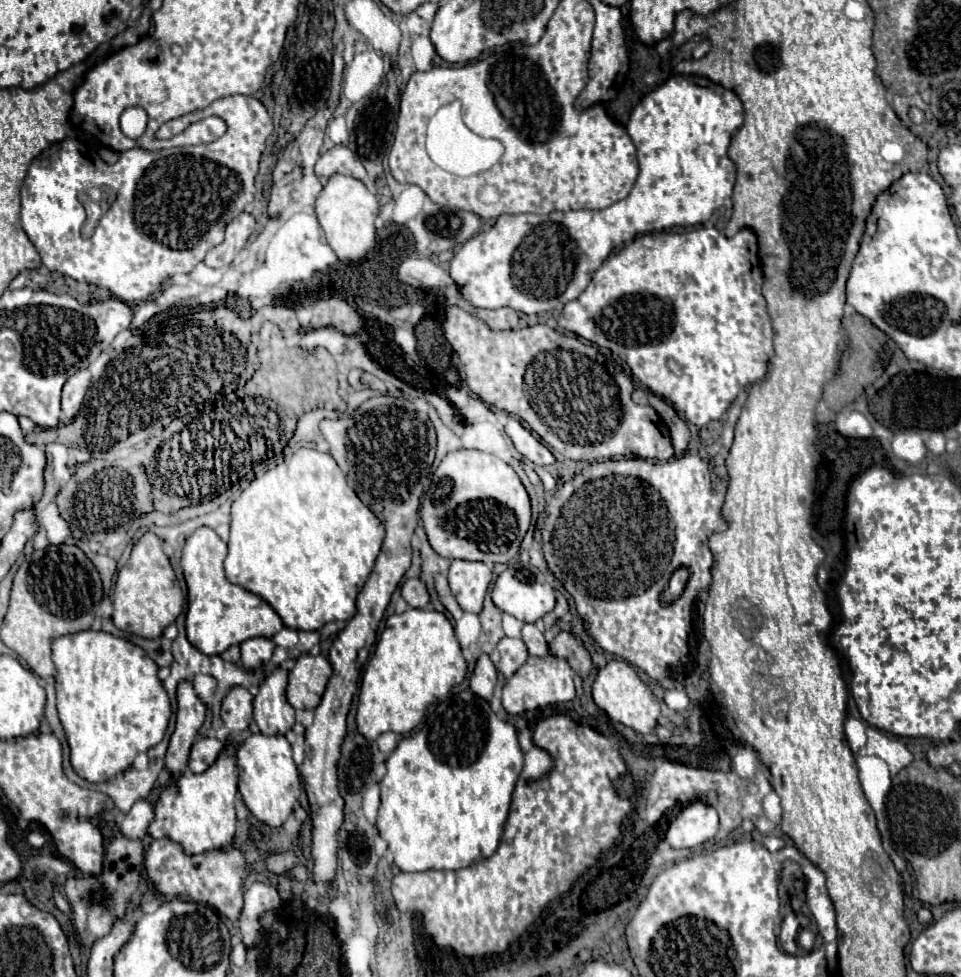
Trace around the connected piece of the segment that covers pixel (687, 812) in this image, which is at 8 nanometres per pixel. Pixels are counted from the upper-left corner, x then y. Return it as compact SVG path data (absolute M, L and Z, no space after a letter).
M690 803L682 813L670 823L666 841L676 849L698 847L704 841L712 839L718 831L718 813L712 805Z

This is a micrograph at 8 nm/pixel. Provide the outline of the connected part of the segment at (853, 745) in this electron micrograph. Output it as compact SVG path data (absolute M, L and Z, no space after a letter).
M846 715L846 721L844 721L844 731L846 731L846 739L848 739L848 745L854 753L858 753L858 749L866 743L866 725L854 717L854 715Z

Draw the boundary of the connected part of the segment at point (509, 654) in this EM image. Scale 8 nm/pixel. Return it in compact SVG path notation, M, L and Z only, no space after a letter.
M504 637L498 643L498 651L500 651L500 665L498 665L498 673L502 673L504 679L512 677L528 659L528 651L522 639L510 639Z

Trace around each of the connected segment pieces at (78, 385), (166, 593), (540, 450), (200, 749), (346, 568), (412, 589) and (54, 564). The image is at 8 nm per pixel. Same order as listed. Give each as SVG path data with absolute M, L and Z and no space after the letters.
M80 369L72 377L68 377L68 381L64 383L62 388L62 417L64 417L64 423L70 423L74 419L74 415L80 411L80 405L86 397L88 387L90 387L88 369Z
M148 531L136 541L128 563L118 571L112 601L114 625L126 633L134 633L148 639L158 639L164 627L174 623L180 615L184 607L184 595L170 565L170 559L162 551L162 539L158 539L154 533Z
M510 417L508 425L506 425L506 433L512 439L514 447L518 449L518 453L522 453L532 463L542 465L542 467L548 467L548 465L552 465L556 461L554 455L550 453L550 449L544 447L528 429L524 429L518 419Z
M210 737L198 739L198 741L192 745L190 759L188 759L188 767L190 767L194 773L206 771L206 769L216 761L216 757L220 755L222 747L224 747L224 743L222 743L220 739L210 739Z
M298 449L286 461L273 456L254 465L253 472L254 481L232 503L226 579L262 597L290 629L320 631L326 623L348 621L356 613L356 595L380 553L384 525L348 487L346 475L328 453Z
M406 579L406 581L402 583L400 591L402 591L404 601L406 601L410 607L426 609L428 603L430 603L430 597L428 597L428 591L426 591L426 585L424 585L420 579Z
M50 545L44 551L28 555L20 565L2 627L2 641L18 653L38 677L54 675L56 669L50 659L52 641L90 629L100 601L102 581L92 561L76 545Z

